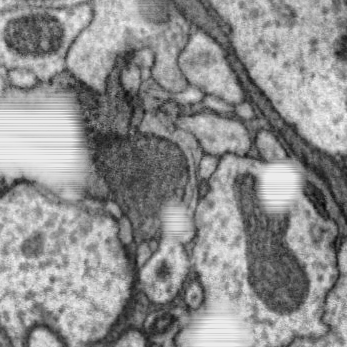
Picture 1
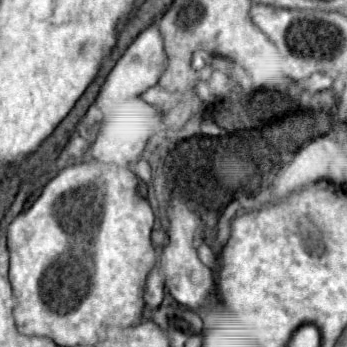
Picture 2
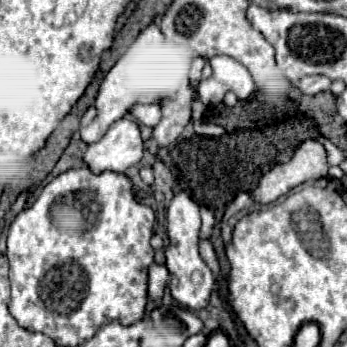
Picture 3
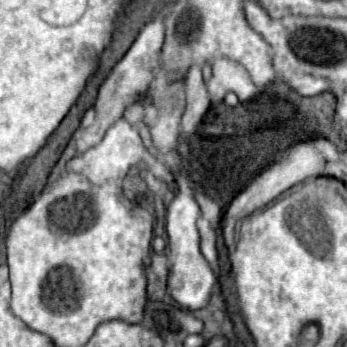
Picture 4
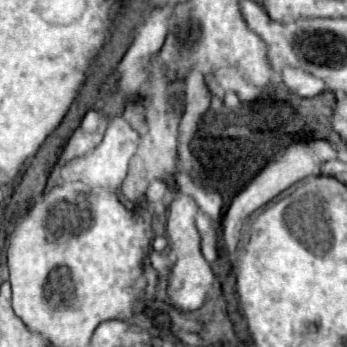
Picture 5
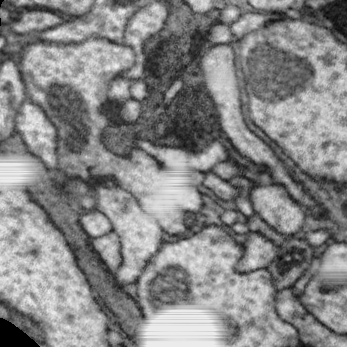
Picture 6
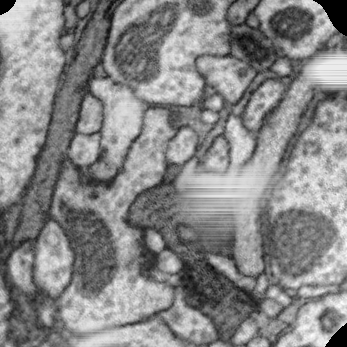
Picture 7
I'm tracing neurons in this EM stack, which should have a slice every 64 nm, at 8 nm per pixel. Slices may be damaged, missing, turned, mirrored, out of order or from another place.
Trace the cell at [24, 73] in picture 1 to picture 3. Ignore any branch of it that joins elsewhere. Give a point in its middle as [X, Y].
[310, 85]

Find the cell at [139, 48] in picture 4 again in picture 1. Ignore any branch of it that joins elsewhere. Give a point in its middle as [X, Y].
[203, 63]

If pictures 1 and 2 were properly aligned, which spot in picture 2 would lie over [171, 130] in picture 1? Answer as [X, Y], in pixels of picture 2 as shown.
[175, 130]

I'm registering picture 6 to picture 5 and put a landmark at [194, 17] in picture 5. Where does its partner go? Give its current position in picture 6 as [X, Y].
[43, 85]

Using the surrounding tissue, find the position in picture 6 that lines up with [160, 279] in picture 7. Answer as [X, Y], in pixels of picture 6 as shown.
[130, 77]

